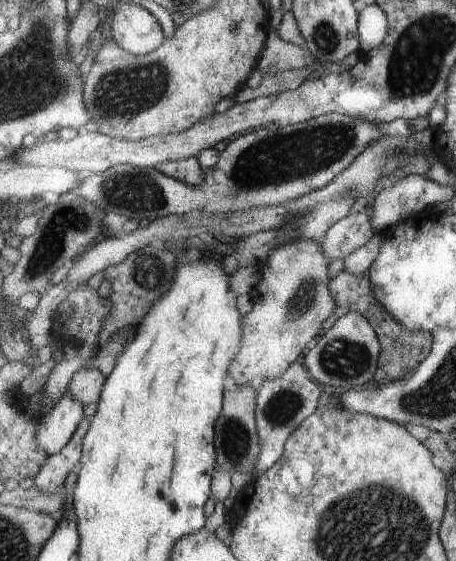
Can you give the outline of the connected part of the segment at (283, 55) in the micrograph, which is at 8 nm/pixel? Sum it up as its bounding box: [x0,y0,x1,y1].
[255,28,318,75]

